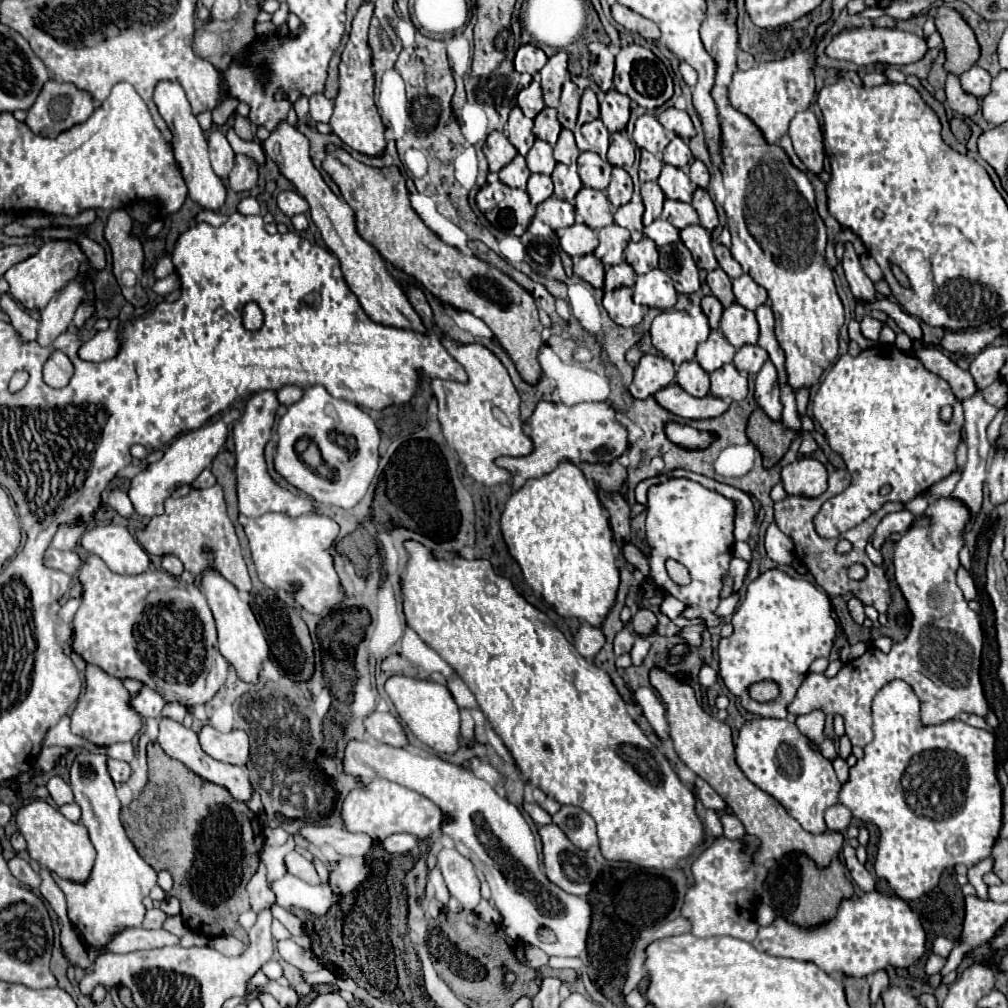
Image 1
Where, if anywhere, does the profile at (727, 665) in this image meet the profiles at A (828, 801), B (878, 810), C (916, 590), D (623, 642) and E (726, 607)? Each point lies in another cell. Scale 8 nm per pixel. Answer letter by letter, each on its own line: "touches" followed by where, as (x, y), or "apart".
A: touches (771, 717)
B: apart
C: touches (795, 694)
D: apart
E: touches (733, 612)

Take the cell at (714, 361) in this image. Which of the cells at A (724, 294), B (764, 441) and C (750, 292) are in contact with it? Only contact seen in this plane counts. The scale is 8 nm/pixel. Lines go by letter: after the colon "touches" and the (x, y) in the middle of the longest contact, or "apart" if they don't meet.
A: apart
B: apart
C: apart

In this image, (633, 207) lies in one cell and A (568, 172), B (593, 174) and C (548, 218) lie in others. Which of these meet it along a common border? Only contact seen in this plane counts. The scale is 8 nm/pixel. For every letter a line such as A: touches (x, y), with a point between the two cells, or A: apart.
A: apart
B: apart
C: apart

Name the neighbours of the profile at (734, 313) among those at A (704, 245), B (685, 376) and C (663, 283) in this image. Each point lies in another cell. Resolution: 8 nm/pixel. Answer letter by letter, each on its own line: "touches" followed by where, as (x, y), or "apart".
A: apart
B: apart
C: apart

